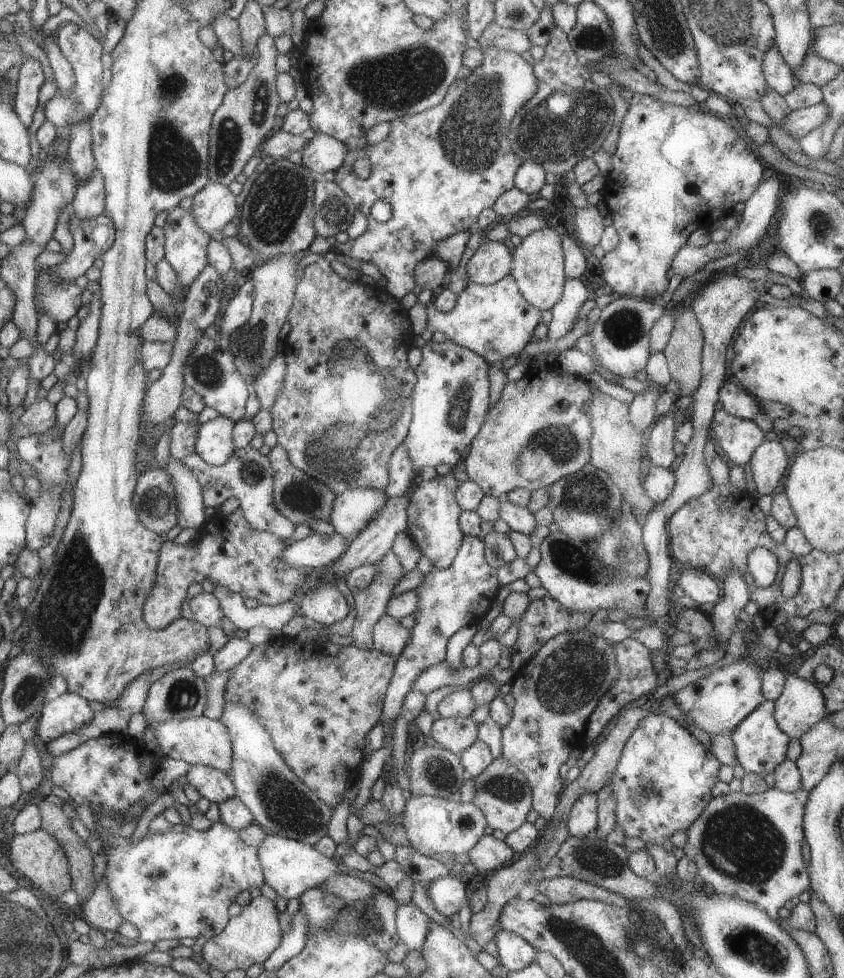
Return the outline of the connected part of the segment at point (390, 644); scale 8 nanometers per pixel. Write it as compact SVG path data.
M387 613L373 625L372 644L381 654L396 658L407 640L409 640L409 629L403 628L398 620L393 620Z

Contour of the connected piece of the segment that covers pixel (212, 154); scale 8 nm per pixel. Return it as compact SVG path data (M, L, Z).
M263 33L256 42L256 60L246 80L229 89L217 110L213 112L209 129L208 182L226 186L243 171L249 158L260 153L275 122L275 110L281 104L275 89L275 57L278 52L273 38Z

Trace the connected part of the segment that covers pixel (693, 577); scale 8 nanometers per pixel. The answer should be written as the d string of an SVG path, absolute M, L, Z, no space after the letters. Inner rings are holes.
M683 567L676 585L683 590L685 596L701 603L715 604L720 599L721 585L718 580L703 571L695 568Z

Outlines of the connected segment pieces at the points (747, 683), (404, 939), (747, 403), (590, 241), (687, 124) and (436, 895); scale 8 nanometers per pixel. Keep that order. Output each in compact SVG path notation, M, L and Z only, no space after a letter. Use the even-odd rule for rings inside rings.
M749 658L717 668L697 682L675 691L671 698L685 720L691 720L699 730L710 736L731 732L758 704L764 701L761 692L760 668Z
M412 902L397 905L396 930L398 938L411 953L417 954L422 946L429 920Z
M722 382L718 390L718 401L723 411L740 419L754 421L760 411L759 401L737 382Z
M587 206L583 209L575 209L573 216L575 221L575 238L579 245L592 249L599 244L601 233L603 232L603 217L597 208L594 206Z
M632 93L627 101L629 106L622 118L622 125L618 131L615 152L610 156L611 171L605 176L606 184L601 191L601 200L606 205L606 210L612 220L613 228L617 230L619 244L611 252L606 252L599 260L599 264L601 266L603 280L609 286L610 290L617 292L617 294L623 294L625 297L637 297L655 301L655 298L659 300L661 295L666 291L667 284L669 284L667 271L671 268L671 260L679 252L679 248L685 246L691 229L709 230L713 221L735 213L740 208L740 205L753 194L753 190L759 186L761 176L763 176L763 166L762 160L754 148L750 148L747 142L745 142L745 139L741 138L729 123L710 114L709 111L701 112L699 108L693 106L683 107L674 105L673 103L663 102L656 97L641 93Z
M452 873L428 883L426 894L433 908L446 919L463 906L465 886Z

